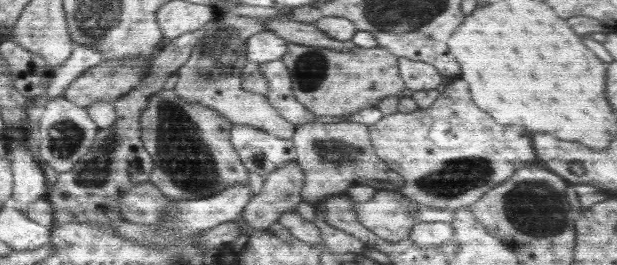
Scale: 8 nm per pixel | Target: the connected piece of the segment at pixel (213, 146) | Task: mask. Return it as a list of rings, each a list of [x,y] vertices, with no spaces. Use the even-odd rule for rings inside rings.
[[[162,90],[149,98],[139,122],[144,149],[154,162],[149,181],[166,197],[202,199],[234,184],[248,184],[248,170],[230,141],[232,124],[211,107],[184,101],[173,90]]]

